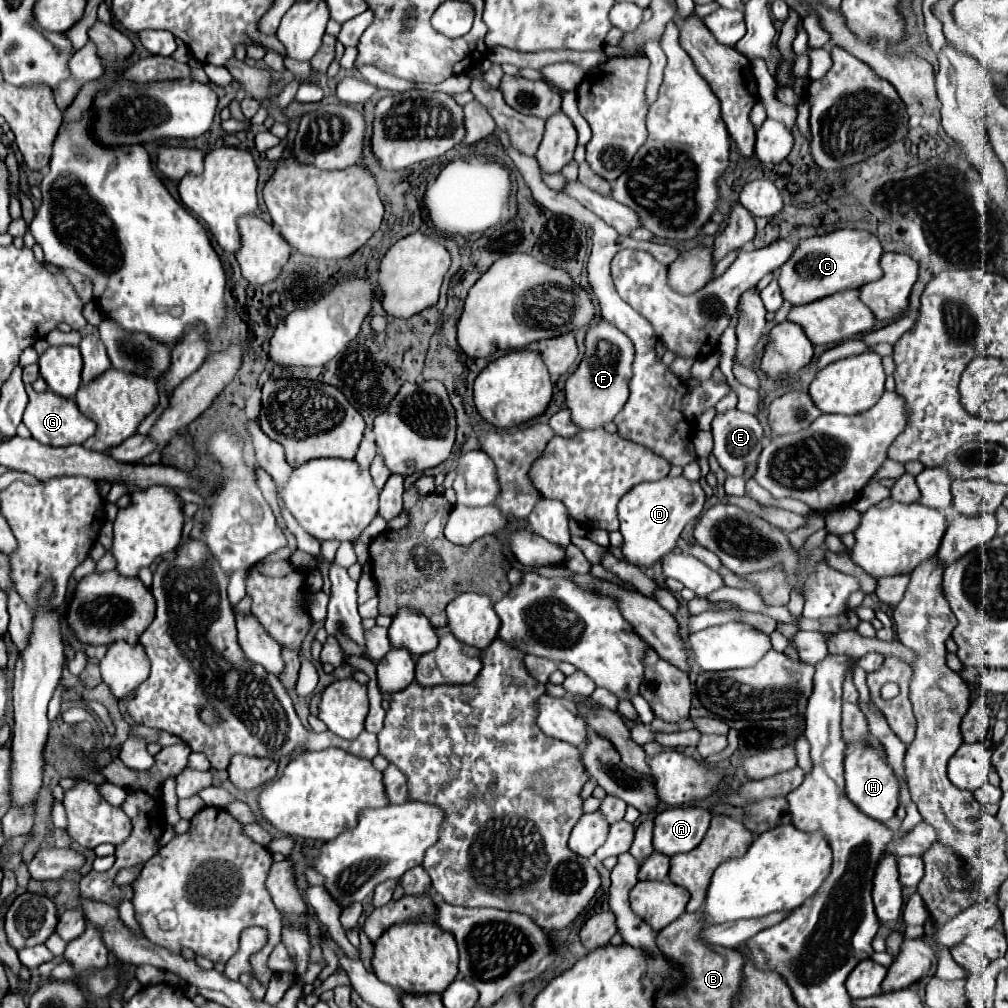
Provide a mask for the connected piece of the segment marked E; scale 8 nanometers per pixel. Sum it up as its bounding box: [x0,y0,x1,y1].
[713,410,763,476]

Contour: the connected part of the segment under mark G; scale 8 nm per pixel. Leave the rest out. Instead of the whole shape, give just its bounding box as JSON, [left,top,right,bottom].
[23,384,95,446]

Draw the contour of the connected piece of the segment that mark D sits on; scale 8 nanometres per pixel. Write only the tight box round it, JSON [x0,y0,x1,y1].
[619,476,705,568]

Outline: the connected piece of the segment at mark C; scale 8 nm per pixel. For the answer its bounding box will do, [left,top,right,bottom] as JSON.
[779,228,883,306]

